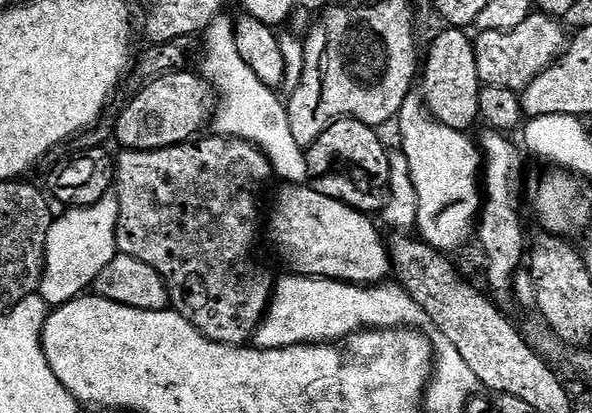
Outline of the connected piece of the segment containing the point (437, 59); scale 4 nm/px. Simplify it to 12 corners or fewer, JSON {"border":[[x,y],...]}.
{"border":[[443,29],[421,87],[458,131],[479,119],[472,36]]}

